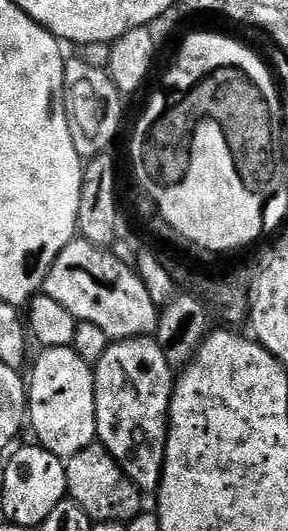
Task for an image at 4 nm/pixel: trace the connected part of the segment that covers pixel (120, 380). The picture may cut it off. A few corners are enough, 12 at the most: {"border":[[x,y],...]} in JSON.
{"border":[[157,338],[94,368],[96,439],[143,493],[166,460],[175,372]]}

